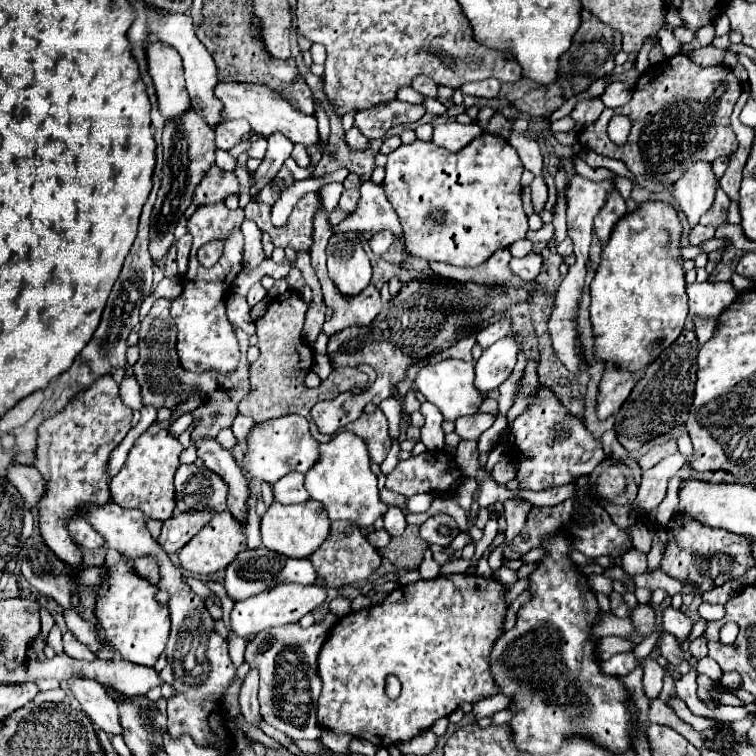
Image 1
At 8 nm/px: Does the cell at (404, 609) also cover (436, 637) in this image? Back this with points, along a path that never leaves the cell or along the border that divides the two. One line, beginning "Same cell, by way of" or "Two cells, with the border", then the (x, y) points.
Same cell, by way of (414, 622)

